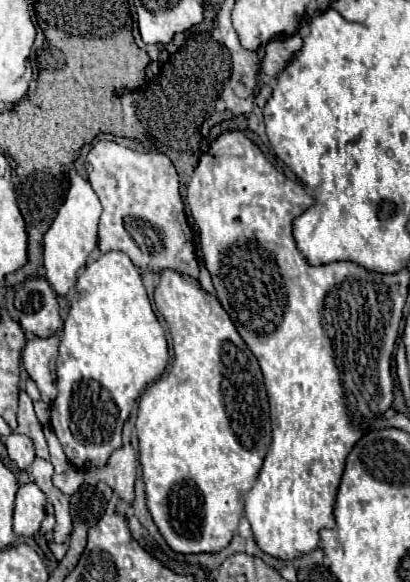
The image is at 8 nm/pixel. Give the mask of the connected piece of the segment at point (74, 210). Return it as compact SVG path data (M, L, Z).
M72 173L70 177L70 191L60 207L52 227L44 235L44 267L46 267L46 277L54 291L60 297L66 297L70 289L74 289L76 279L78 279L78 269L86 265L88 257L96 251L96 233L98 233L98 219L102 213L102 205L92 191L90 183L82 179L78 173Z

